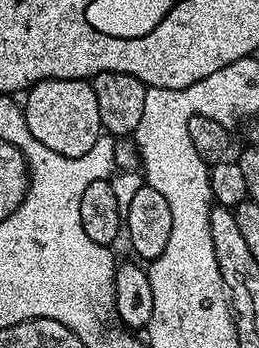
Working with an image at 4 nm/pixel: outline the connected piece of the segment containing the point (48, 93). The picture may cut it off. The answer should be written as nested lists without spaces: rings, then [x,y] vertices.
[[[83,78],[38,81],[27,90],[25,97],[22,106],[28,129],[34,138],[57,154],[80,158],[102,135],[102,120],[93,84]]]

